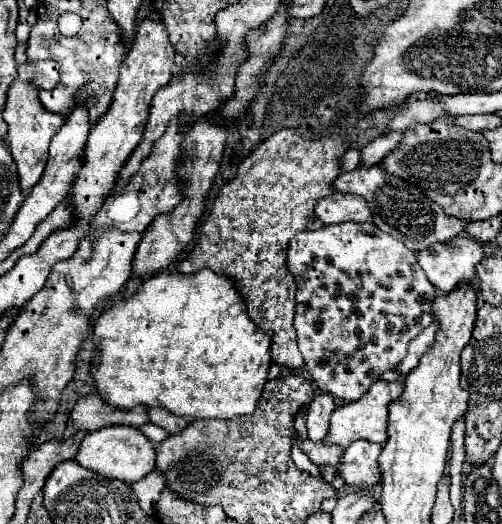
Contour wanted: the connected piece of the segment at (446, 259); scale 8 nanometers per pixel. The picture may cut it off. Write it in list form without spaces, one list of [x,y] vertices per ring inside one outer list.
[[[458,235],[448,243],[434,243],[418,253],[418,261],[430,283],[442,293],[450,293],[462,281],[474,279],[474,267],[482,257],[482,247],[468,235]]]

